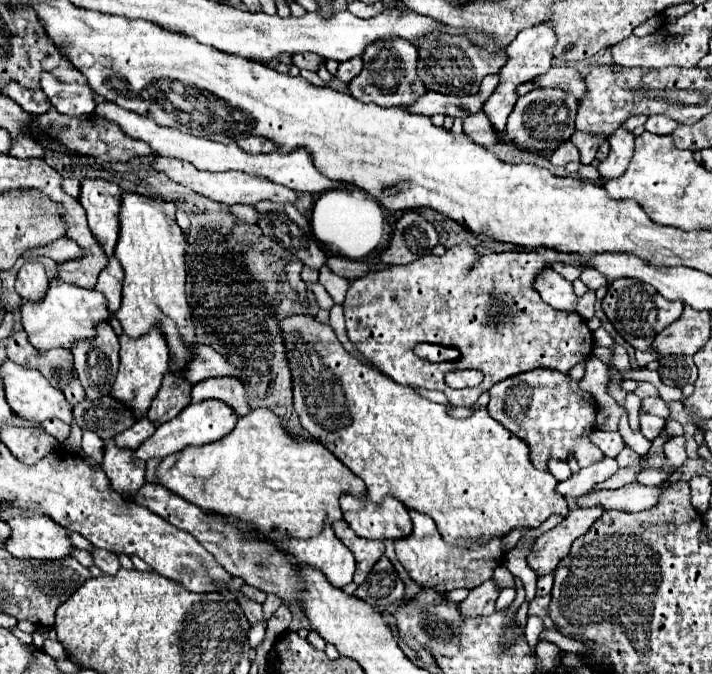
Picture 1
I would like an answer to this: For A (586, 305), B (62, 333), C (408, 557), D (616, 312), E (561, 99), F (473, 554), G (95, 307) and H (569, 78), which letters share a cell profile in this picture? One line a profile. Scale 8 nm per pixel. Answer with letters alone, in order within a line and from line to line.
A
B G
C F
D
E
H

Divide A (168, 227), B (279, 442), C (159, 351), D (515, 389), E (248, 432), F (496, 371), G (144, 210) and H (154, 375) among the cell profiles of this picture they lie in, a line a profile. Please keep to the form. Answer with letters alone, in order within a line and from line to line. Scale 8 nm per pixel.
A G
B E
C H
D
F

